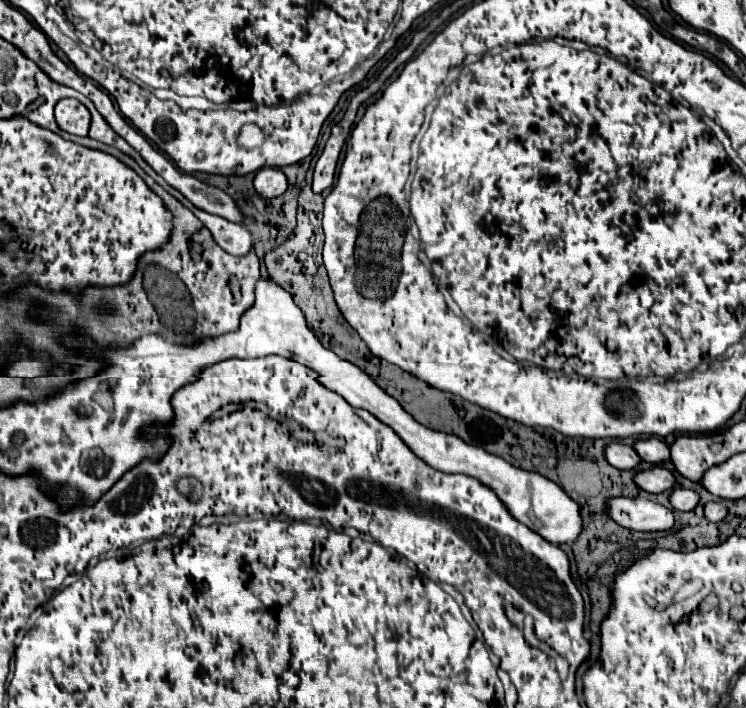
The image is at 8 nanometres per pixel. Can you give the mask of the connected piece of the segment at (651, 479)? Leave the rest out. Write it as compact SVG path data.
M653 466L649 470L643 470L635 476L635 482L641 490L645 492L665 492L665 490L673 490L675 486L675 474L669 472L667 468L661 466Z

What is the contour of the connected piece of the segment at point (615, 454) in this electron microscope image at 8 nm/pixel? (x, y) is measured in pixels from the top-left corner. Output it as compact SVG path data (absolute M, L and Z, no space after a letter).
M611 442L605 448L605 456L607 456L607 462L619 470L635 470L641 464L641 458L635 452L635 448L619 442Z

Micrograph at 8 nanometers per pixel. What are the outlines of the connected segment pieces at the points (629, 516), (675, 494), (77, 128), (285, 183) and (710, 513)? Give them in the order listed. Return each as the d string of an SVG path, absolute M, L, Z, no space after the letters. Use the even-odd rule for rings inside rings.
M615 498L607 514L625 528L633 530L671 530L675 526L673 510L645 498Z
M675 488L671 492L671 504L675 510L695 510L699 504L699 494L695 490Z
M63 98L55 106L55 118L61 130L77 134L77 136L87 136L89 124L91 124L91 114L89 110L75 98Z
M263 168L255 174L255 190L263 198L277 198L289 188L289 180L279 168Z
M719 502L705 504L705 518L709 522L721 522L721 520L727 518L727 514L729 514L729 510L723 504L719 504Z

